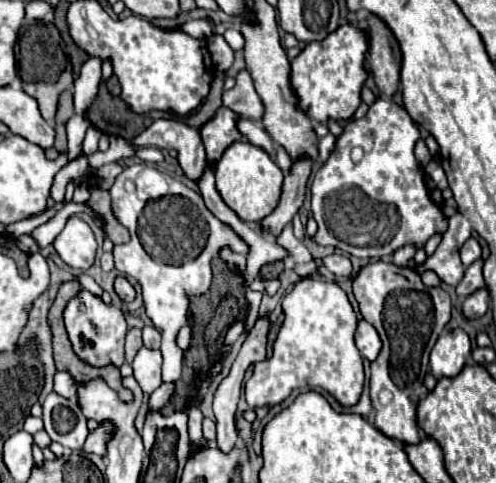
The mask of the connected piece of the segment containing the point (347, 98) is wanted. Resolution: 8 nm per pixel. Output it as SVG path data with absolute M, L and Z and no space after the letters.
M342 24L322 42L306 44L304 50L292 60L290 72L290 86L298 98L298 108L318 122L350 120L360 106L360 88L366 80L366 48L366 36L350 24Z

